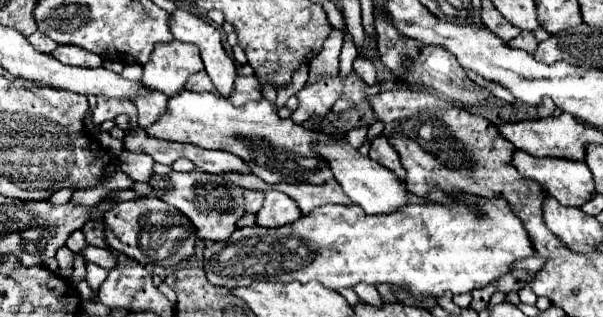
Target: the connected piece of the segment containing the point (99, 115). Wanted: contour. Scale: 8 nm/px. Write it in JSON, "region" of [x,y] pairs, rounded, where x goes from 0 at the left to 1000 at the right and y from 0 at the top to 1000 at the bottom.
{"region":[[[163,309],[163,334],[153,360],[153,385],[156,397],[166,397],[172,379],[186,379],[197,360],[212,360],[216,366],[216,404],[212,416],[219,416],[219,404],[226,404],[226,334],[216,315],[196,315],[182,309]]]}

